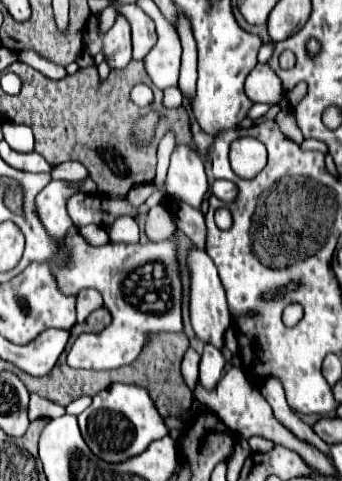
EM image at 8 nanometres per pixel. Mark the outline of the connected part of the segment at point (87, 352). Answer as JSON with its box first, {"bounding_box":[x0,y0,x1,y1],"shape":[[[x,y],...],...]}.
{"bounding_box":[56,227,182,369],"shape":[[[76,227],[70,229],[66,239],[66,249],[70,263],[56,267],[56,279],[62,291],[76,293],[82,289],[98,289],[104,297],[104,305],[112,313],[112,323],[96,335],[80,335],[70,353],[68,365],[74,369],[118,369],[130,365],[140,351],[150,343],[158,333],[182,333],[182,279],[178,263],[178,241],[176,237],[164,239],[160,243],[106,243],[102,247],[92,247],[84,241]]]}

